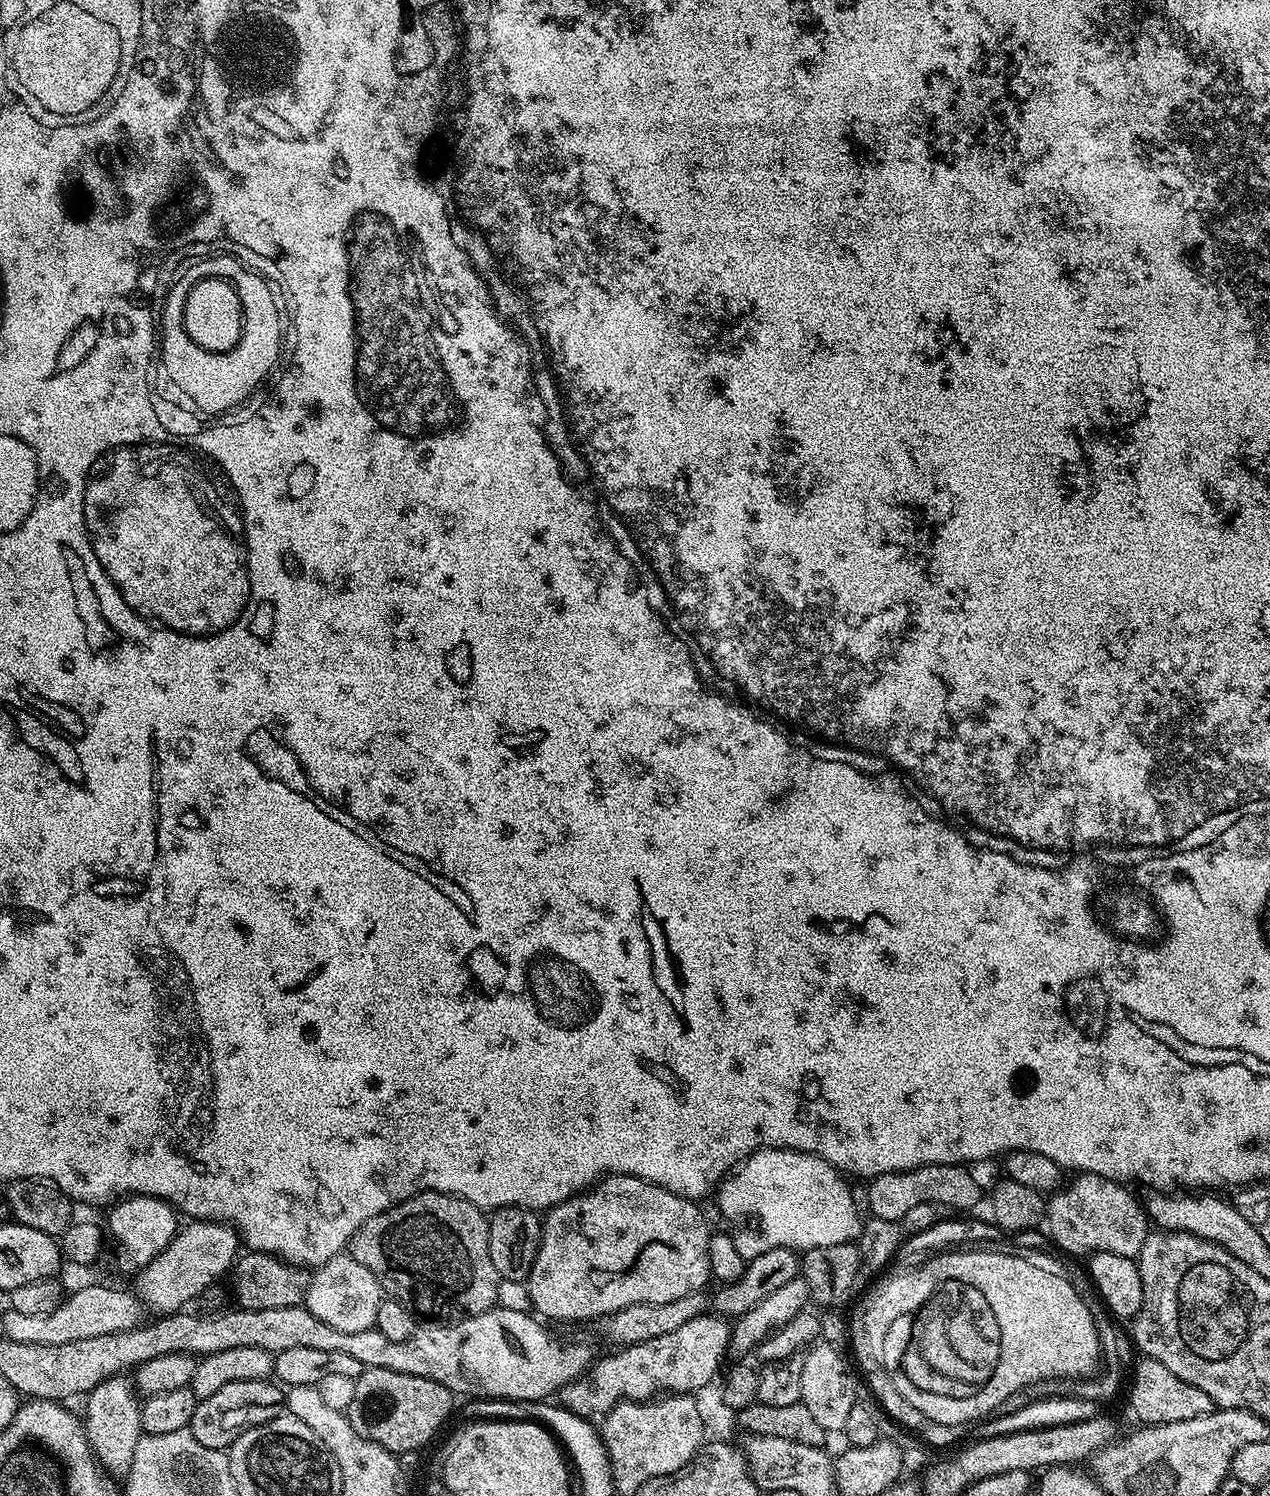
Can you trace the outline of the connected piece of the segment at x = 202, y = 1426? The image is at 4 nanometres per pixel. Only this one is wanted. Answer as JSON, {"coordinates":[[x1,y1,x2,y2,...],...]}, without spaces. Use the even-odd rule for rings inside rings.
{"coordinates":[[271,1379,250,1382,230,1382,222,1390,210,1394,210,1398,199,1401,192,1415,190,1431,202,1446,227,1450,246,1430,270,1422,281,1415,286,1404,286,1392,279,1383]]}

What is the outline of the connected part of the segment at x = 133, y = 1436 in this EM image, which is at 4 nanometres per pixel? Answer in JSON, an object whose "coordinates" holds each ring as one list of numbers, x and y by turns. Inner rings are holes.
{"coordinates":[[121,1374,103,1380,93,1392,87,1393,88,1405,82,1411,84,1433,101,1469,109,1477,127,1477,134,1462,134,1446,138,1446,142,1429,140,1426,141,1397,138,1389,127,1375]]}

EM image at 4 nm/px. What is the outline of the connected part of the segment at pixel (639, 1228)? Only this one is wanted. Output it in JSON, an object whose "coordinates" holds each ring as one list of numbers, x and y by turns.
{"coordinates":[[608,1174,591,1188,547,1209,538,1254,526,1281,531,1307,545,1321,599,1321,628,1306,674,1302,683,1295,701,1291,712,1276,712,1267,708,1253,710,1227,700,1207,697,1201,682,1198,637,1176]]}

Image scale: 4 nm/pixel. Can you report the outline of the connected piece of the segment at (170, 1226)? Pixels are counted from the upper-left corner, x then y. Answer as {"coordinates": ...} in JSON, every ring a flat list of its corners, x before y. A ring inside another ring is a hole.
{"coordinates":[[130,1196,120,1198,107,1209,106,1232,116,1239,116,1264,124,1272,135,1274,163,1252,164,1247,176,1237,177,1209,164,1200,153,1196]]}

